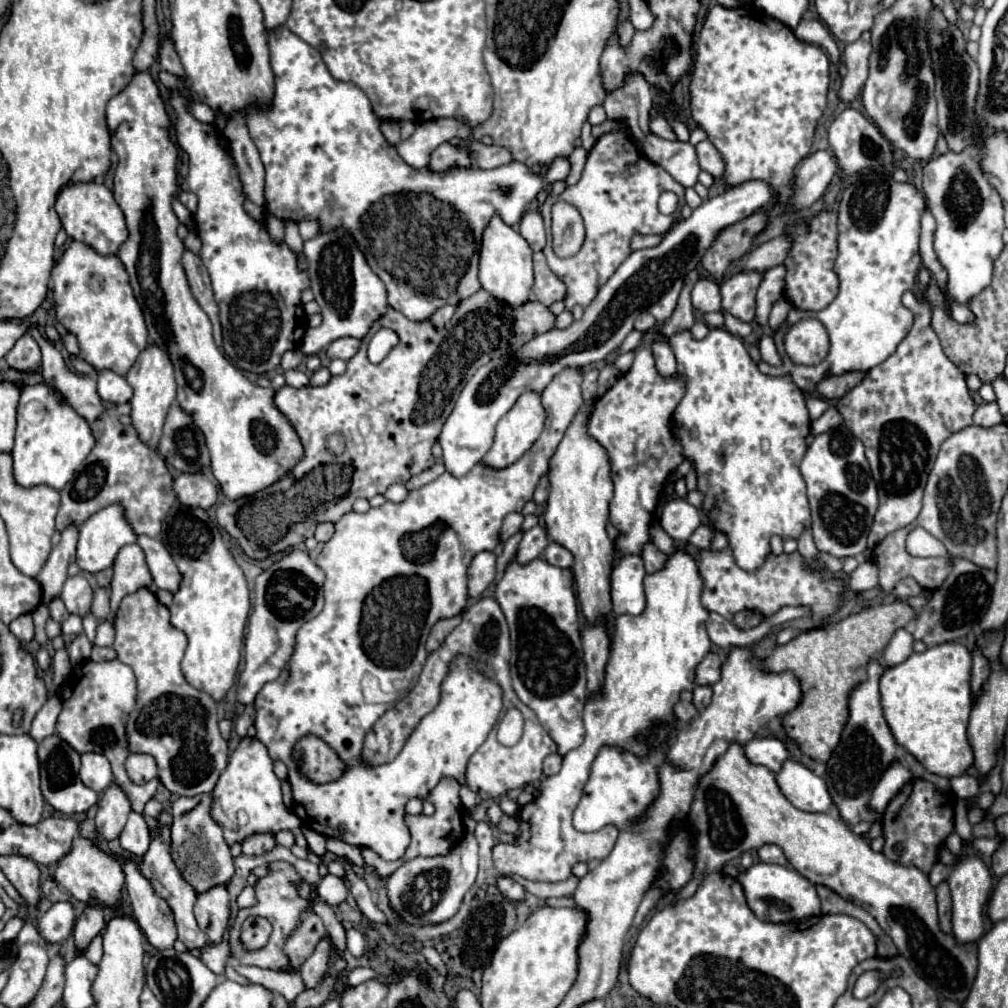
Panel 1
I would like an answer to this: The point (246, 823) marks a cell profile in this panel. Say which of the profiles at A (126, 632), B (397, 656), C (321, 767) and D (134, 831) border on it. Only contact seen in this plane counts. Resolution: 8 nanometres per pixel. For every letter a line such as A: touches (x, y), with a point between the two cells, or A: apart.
A: touches (220, 773)
B: touches (265, 747)
C: apart
D: apart

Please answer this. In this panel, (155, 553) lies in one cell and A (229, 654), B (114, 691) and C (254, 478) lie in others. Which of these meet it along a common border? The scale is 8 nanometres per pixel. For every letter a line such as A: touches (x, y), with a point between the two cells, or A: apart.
A: touches (173, 561)
B: apart
C: apart

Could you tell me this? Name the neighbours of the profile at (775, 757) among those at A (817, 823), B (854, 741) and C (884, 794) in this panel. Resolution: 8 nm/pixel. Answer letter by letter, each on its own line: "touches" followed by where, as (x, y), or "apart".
A: touches (756, 763)
B: apart
C: apart

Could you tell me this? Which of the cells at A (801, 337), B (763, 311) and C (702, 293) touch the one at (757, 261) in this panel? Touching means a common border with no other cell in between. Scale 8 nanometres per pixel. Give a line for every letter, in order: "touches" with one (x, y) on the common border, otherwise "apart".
A: apart
B: touches (772, 267)
C: apart

